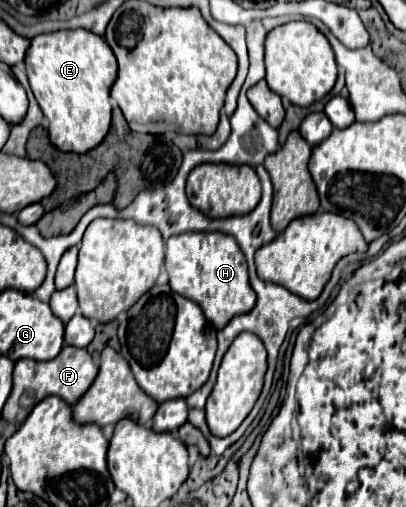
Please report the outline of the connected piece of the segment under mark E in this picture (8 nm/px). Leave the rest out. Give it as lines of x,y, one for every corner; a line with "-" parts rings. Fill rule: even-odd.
87,29
43,33
31,39
25,57
33,95
49,119
49,139
61,151
87,153
111,127
109,91
117,77
117,59
103,37

